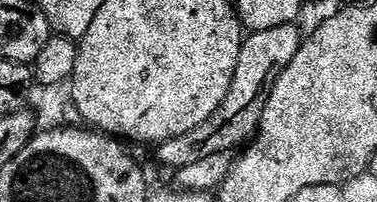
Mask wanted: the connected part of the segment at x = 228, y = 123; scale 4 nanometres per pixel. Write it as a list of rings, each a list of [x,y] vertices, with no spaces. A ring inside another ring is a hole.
[[[286,23],[277,29],[252,31],[244,38],[225,101],[208,119],[197,125],[197,129],[158,144],[159,159],[165,166],[178,169],[202,161],[213,153],[234,152],[235,147],[242,148],[258,132],[273,85],[277,85],[281,73],[285,73],[289,61],[297,57],[297,49],[304,41],[297,28],[295,23]]]

